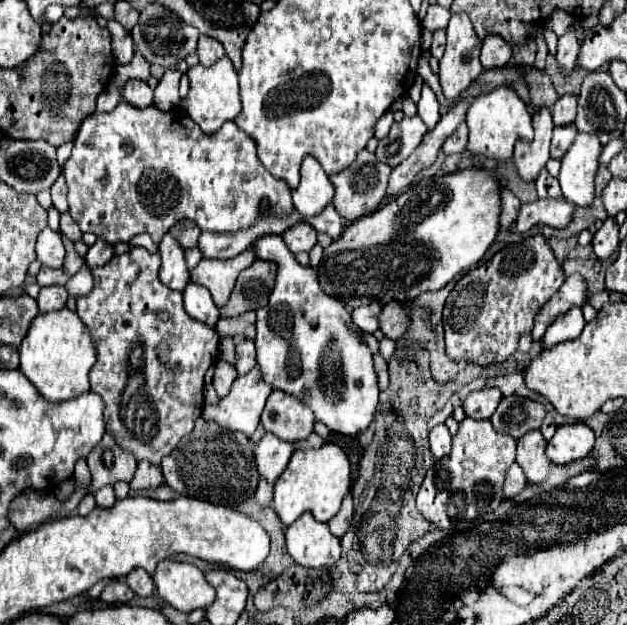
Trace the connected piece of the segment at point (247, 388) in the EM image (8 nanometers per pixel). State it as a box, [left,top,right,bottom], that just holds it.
[202,366,272,438]

